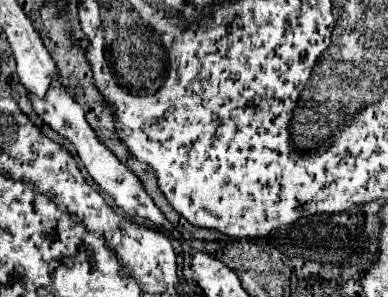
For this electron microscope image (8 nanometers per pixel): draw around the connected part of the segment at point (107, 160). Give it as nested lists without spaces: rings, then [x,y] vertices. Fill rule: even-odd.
[[[55,77],[53,83],[51,83],[51,89],[47,91],[47,97],[43,99],[37,99],[37,97],[31,97],[31,103],[33,103],[33,109],[35,113],[43,119],[43,123],[47,123],[53,131],[57,131],[59,135],[63,135],[65,139],[69,139],[75,147],[77,147],[77,153],[87,169],[87,173],[91,175],[91,179],[105,191],[109,193],[115,203],[129,215],[129,217],[143,217],[151,223],[163,223],[163,213],[157,209],[157,205],[153,203],[153,199],[145,193],[141,181],[123,165],[119,163],[119,159],[97,139],[95,131],[89,127],[89,123],[85,121],[85,111],[81,109],[79,103],[75,103],[75,99],[69,95],[69,91],[63,87],[61,79]]]

